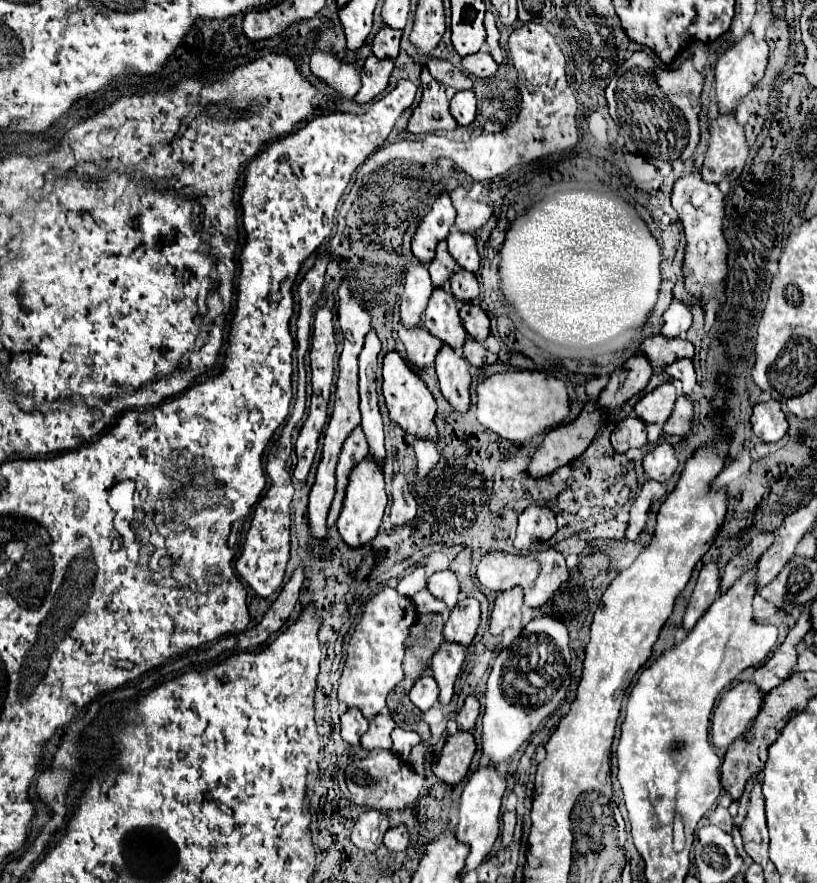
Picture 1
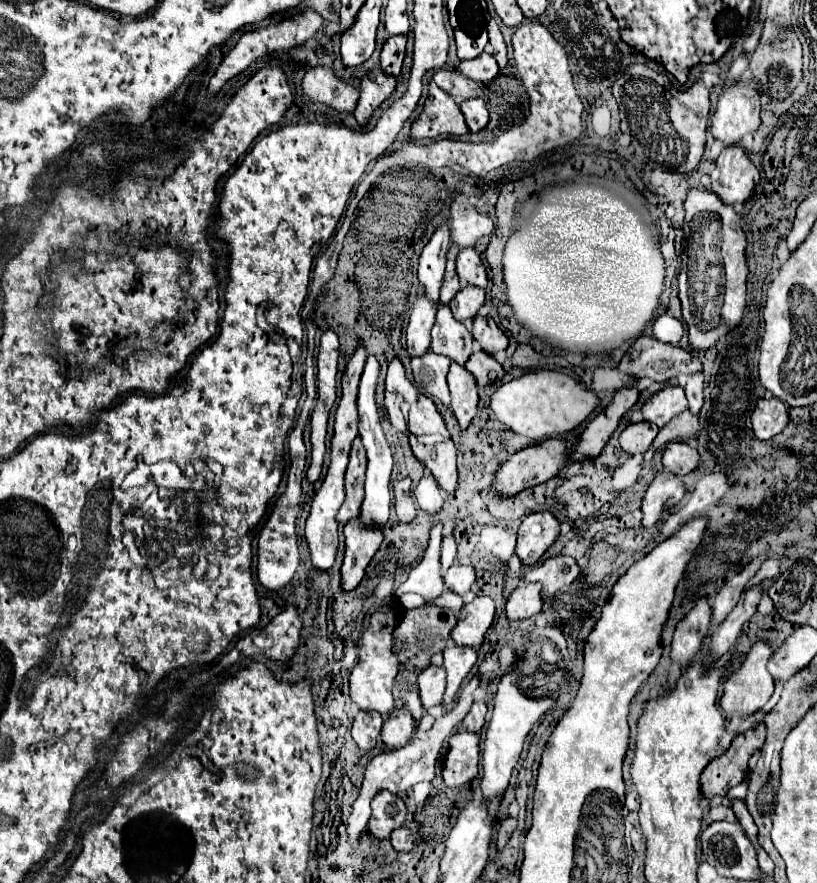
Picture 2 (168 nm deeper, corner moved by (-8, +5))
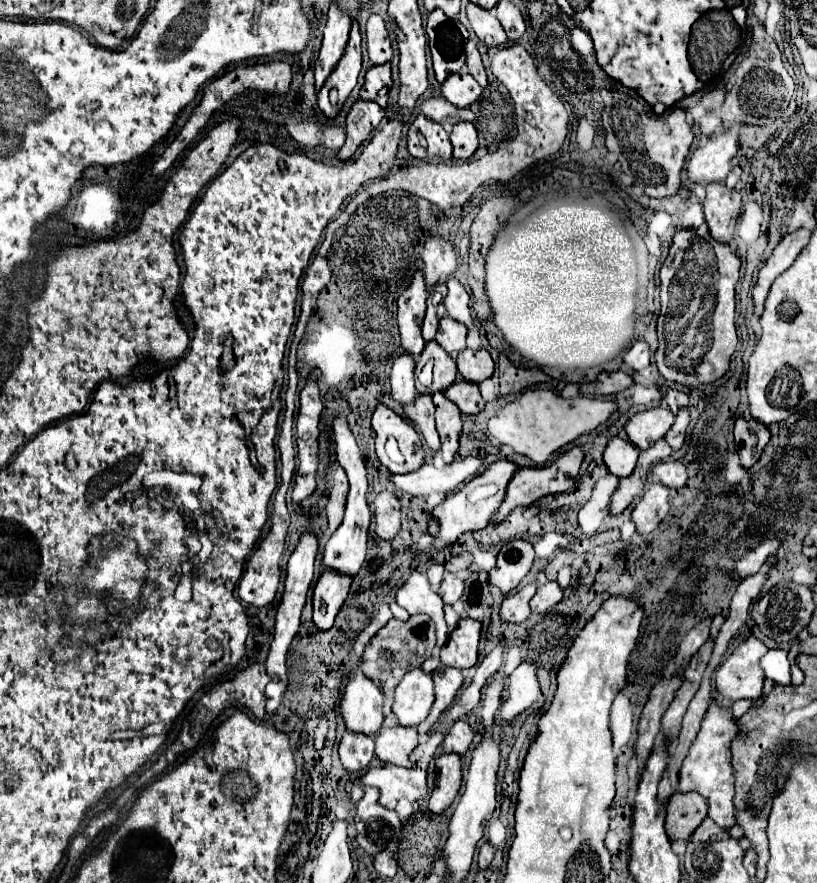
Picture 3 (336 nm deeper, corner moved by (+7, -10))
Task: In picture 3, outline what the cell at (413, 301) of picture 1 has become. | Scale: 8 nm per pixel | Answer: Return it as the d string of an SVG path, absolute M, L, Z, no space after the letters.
M401 354L391 368L391 396L401 406L409 406L417 398L417 390L413 384L415 360L409 354Z

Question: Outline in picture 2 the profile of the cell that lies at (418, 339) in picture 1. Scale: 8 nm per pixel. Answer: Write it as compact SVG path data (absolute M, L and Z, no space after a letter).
M426 353L424 357L412 357L410 359L414 381L434 399L438 399L442 405L448 407L450 393L446 385L446 373L450 367L450 361L446 357L440 357L436 353Z

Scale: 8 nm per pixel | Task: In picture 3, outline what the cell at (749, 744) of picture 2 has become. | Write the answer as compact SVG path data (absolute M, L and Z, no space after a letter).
M675 792L667 804L665 832L669 840L689 840L707 816L707 800L697 792Z

